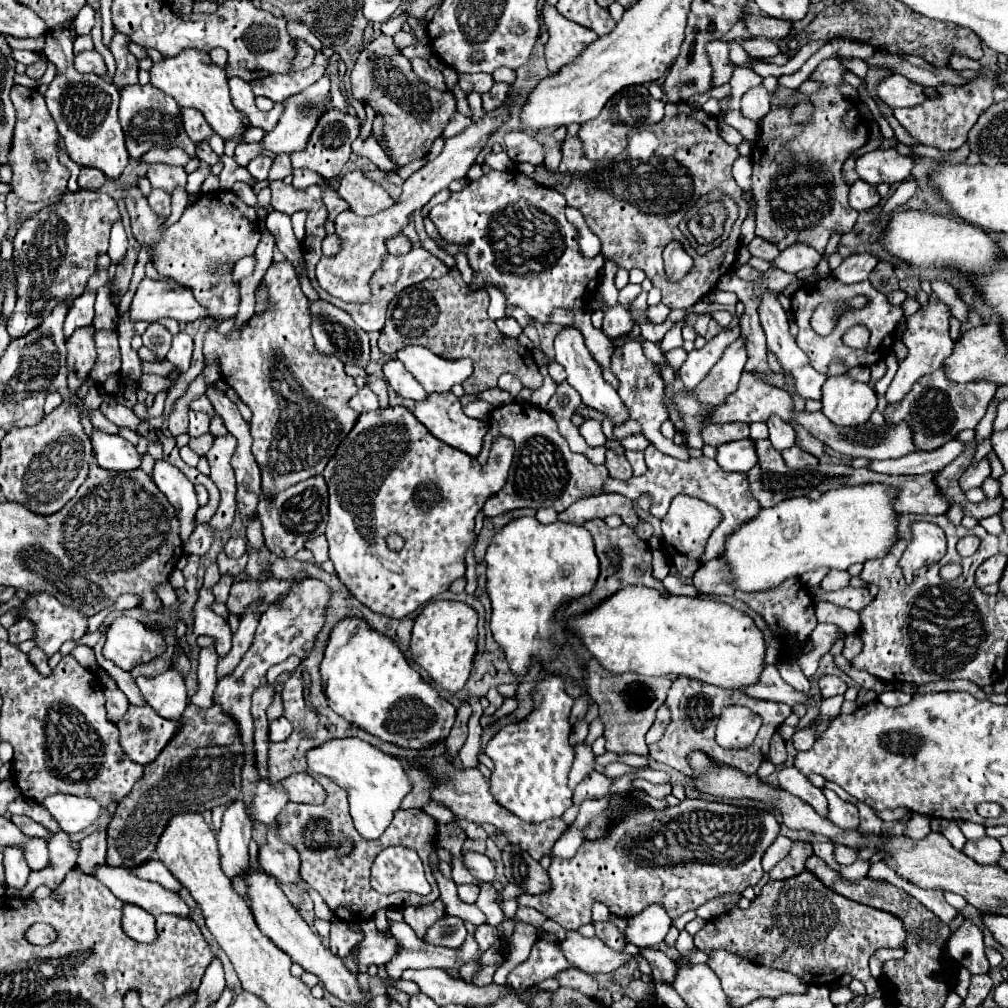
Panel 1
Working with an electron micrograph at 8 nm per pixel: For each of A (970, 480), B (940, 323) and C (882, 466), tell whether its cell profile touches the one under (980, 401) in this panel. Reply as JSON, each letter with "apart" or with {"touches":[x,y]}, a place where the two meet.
{"A":"apart","B":{"touches":[917,380]},"C":{"touches":[939,446]}}

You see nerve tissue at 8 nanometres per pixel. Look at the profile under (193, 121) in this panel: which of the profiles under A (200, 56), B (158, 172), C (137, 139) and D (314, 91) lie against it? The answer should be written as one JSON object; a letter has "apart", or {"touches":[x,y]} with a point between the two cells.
{"A":{"touches":[202,116]},"B":"apart","C":{"touches":[184,128]},"D":"apart"}

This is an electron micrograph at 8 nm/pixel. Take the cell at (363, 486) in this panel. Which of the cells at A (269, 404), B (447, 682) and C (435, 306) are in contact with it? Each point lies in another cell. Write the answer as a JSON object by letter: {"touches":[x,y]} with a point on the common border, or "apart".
{"A":{"touches":[340,443]},"B":{"touches":[424,606]},"C":"apart"}

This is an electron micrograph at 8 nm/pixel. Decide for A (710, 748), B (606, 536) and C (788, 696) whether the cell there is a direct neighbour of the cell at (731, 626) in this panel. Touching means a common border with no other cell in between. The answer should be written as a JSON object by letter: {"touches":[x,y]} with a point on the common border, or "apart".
{"A":{"touches":[709,683]},"B":{"touches":[608,597]},"C":{"touches":[758,679]}}

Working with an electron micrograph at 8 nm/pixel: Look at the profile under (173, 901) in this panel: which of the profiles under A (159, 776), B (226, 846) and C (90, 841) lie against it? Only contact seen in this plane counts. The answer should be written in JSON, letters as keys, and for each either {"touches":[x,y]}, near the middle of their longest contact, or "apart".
{"A":{"touches":[116,866]},"B":"apart","C":{"touches":[96,867]}}

